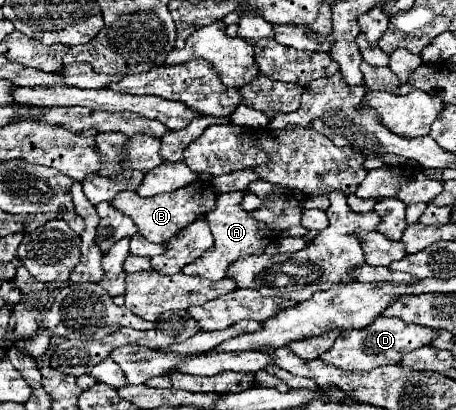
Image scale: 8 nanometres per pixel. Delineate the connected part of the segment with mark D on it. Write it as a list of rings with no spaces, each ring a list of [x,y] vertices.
[[[379,316],[368,328],[362,328],[362,346],[358,346],[358,338],[354,336],[354,332],[342,332],[334,346],[324,352],[320,358],[324,362],[330,362],[334,366],[338,366],[340,370],[346,372],[354,372],[354,370],[372,370],[378,366],[386,366],[386,364],[400,364],[402,356],[428,346],[430,340],[434,340],[438,332],[434,332],[432,328],[424,328],[424,326],[416,326],[416,324],[406,324],[403,320],[396,317]]]

